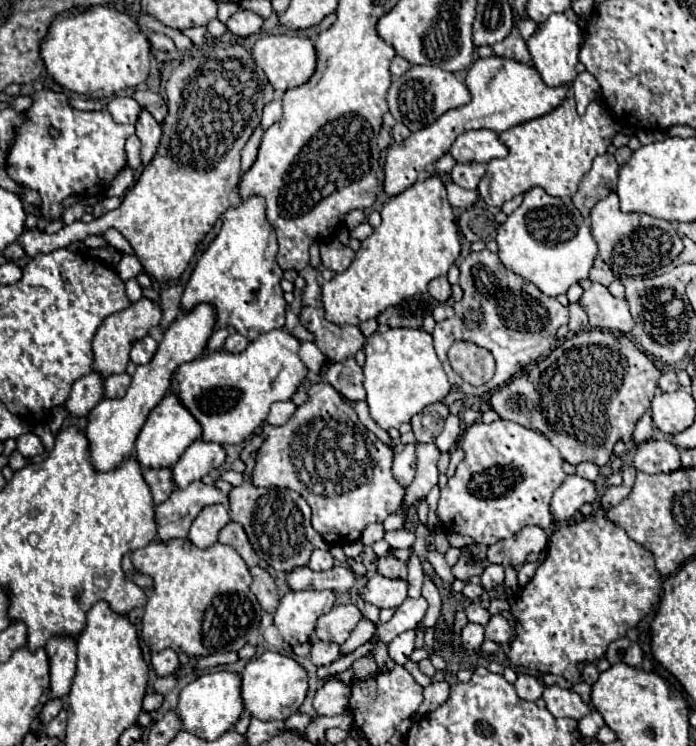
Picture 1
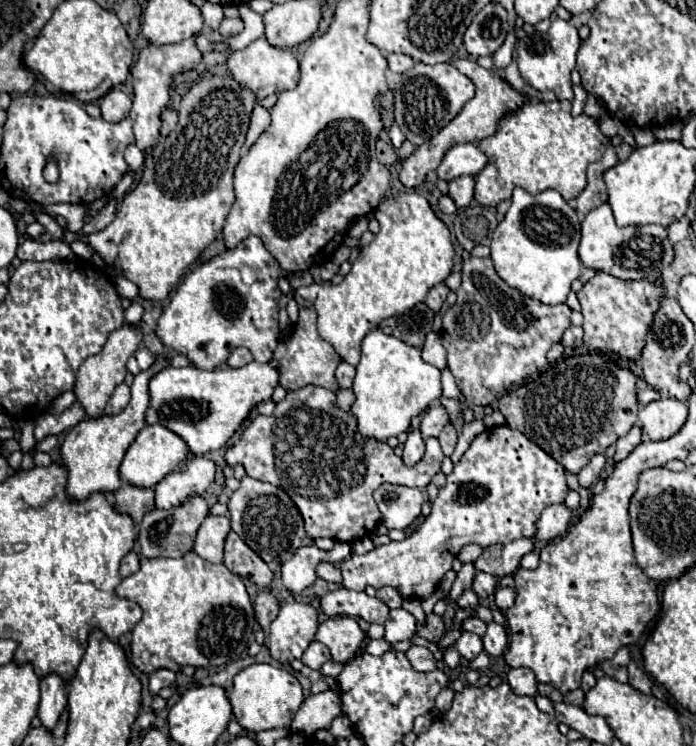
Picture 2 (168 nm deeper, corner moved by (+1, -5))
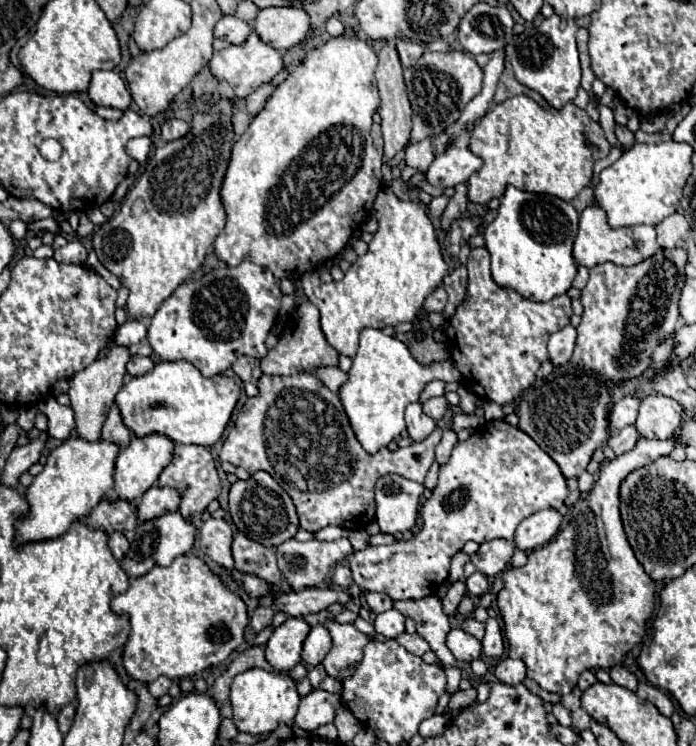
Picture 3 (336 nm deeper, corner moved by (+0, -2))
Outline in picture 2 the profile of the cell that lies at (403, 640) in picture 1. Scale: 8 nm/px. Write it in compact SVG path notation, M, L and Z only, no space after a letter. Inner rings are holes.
M370 639L368 645L366 645L366 651L368 651L370 655L382 655L382 653L386 653L388 649L390 649L390 645L388 645L384 639Z

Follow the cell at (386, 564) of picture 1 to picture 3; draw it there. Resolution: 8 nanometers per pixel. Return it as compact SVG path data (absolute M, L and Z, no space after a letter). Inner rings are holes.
M367 592L365 600L367 600L367 606L371 608L371 612L375 612L375 614L381 614L381 612L393 608L393 600L383 592Z

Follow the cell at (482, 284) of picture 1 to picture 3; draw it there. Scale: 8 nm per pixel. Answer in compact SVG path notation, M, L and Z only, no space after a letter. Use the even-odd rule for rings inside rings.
M471 248L469 260L467 260L467 270L469 270L467 298L461 306L457 306L457 310L449 322L455 330L455 344L457 344L457 352L453 352L455 354L453 362L455 362L457 370L461 372L463 386L469 388L479 398L493 400L503 406L507 402L517 400L523 394L523 390L527 390L535 382L539 366L547 360L547 338L553 332L557 332L569 324L569 320L573 316L573 308L571 308L571 298L567 294L557 296L549 302L533 302L533 300L523 298L521 294L517 294L511 288L499 286L491 276L489 258L491 256L489 256L487 248Z

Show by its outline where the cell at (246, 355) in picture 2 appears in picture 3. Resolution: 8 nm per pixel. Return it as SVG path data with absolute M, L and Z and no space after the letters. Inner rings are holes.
M239 356L237 362L233 364L233 370L243 382L249 382L251 380L251 370L253 370L253 358L251 356Z

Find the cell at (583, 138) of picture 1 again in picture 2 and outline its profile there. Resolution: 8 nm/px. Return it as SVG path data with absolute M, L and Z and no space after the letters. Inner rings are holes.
M542 101L542 103L526 103L516 111L506 113L498 121L498 129L494 135L484 137L478 143L478 149L488 157L488 165L476 175L476 191L474 199L484 207L496 207L500 201L512 197L514 187L522 187L528 193L536 195L546 189L558 191L566 201L578 197L578 193L586 187L586 167L592 161L602 159L606 151L606 135L600 131L598 121L588 115L570 115L570 101Z

